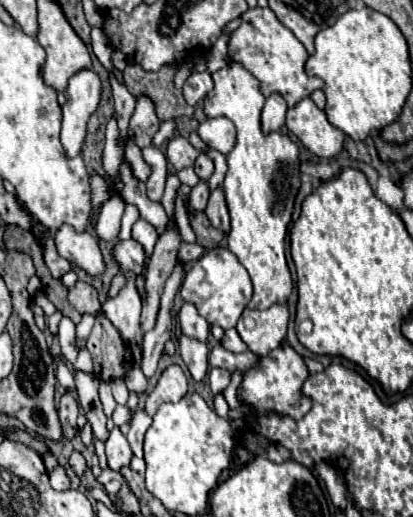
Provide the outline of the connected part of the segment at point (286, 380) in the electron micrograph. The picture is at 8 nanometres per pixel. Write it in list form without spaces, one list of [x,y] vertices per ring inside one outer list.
[[[287,343],[279,345],[275,351],[269,351],[263,359],[259,359],[259,363],[249,369],[241,381],[241,393],[243,399],[247,403],[251,403],[253,407],[257,407],[261,413],[263,411],[275,411],[281,415],[291,415],[293,419],[301,419],[309,409],[311,409],[311,401],[307,397],[301,395],[301,385],[307,379],[309,371],[305,367],[305,361],[299,353],[295,353],[295,349]]]

